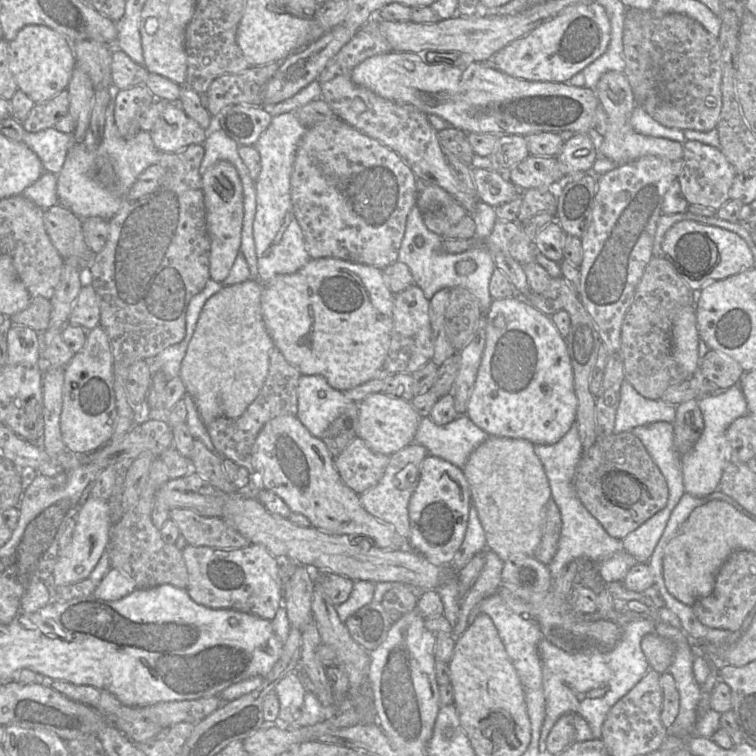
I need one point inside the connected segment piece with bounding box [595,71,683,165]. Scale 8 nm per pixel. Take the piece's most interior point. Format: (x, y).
(621, 143)

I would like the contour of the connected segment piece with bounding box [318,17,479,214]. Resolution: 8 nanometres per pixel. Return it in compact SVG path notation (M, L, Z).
M374 17L357 31L353 38L341 48L321 72L318 77L322 89L321 98L328 103L338 118L394 150L411 168L419 183L441 187L460 203L468 214L472 214L479 200L465 192L456 181L447 163L446 154L439 143L437 131L430 124L428 116L412 105L395 103L367 88L356 85L352 81L352 71L358 64L369 57L388 52L392 52L391 45L380 30L380 19Z

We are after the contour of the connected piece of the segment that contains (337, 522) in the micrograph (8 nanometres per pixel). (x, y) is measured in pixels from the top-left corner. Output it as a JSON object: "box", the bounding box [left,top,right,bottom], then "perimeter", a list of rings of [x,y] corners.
{"box":[252,416,410,550],"perimeter":[[[278,416],[263,426],[252,447],[252,467],[259,485],[283,499],[291,512],[307,517],[312,527],[334,535],[366,536],[372,539],[373,546],[382,550],[410,548],[408,540],[402,539],[389,525],[379,521],[363,508],[360,495],[341,480],[333,457],[323,440],[314,437],[296,416]]]}

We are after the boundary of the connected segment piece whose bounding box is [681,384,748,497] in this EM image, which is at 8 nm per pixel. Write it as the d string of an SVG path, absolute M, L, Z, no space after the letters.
M739 384L696 400L703 415L704 430L692 450L681 456L681 463L686 493L695 497L705 497L718 490L723 471L731 462L727 429L737 418L748 414L748 407Z

